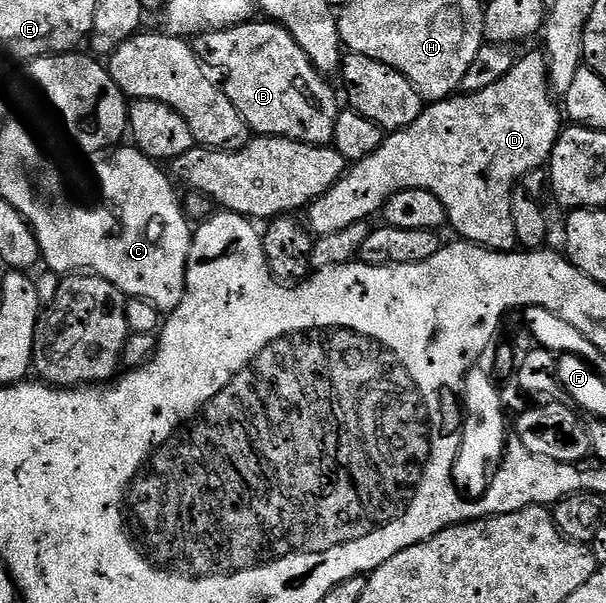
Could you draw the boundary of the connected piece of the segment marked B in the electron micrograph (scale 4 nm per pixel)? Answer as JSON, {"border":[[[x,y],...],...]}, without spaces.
{"border":[[[247,22],[237,24],[235,28],[229,28],[226,32],[213,32],[212,34],[200,34],[193,37],[192,47],[194,53],[198,55],[198,61],[202,63],[202,67],[209,70],[216,77],[217,83],[222,89],[222,93],[232,102],[232,106],[236,106],[236,110],[244,118],[244,122],[250,127],[251,133],[259,136],[283,136],[289,140],[296,142],[304,142],[305,144],[324,144],[333,145],[334,135],[336,134],[336,118],[340,111],[340,96],[334,88],[329,84],[327,77],[323,73],[316,71],[312,66],[309,56],[304,54],[304,50],[300,50],[300,46],[292,38],[292,34],[288,34],[288,30],[284,30],[280,25],[273,22],[262,22],[266,24],[254,24],[255,22]]]}

